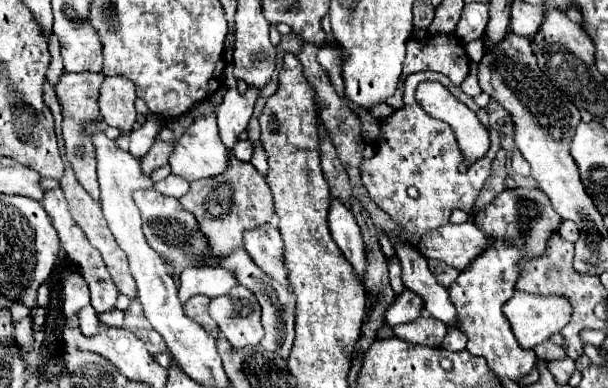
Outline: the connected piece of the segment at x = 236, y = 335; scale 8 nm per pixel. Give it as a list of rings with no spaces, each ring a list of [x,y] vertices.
[[[236,286],[230,294],[214,298],[210,302],[210,316],[218,324],[220,334],[234,348],[256,346],[264,336],[260,324],[260,304],[244,286]]]

